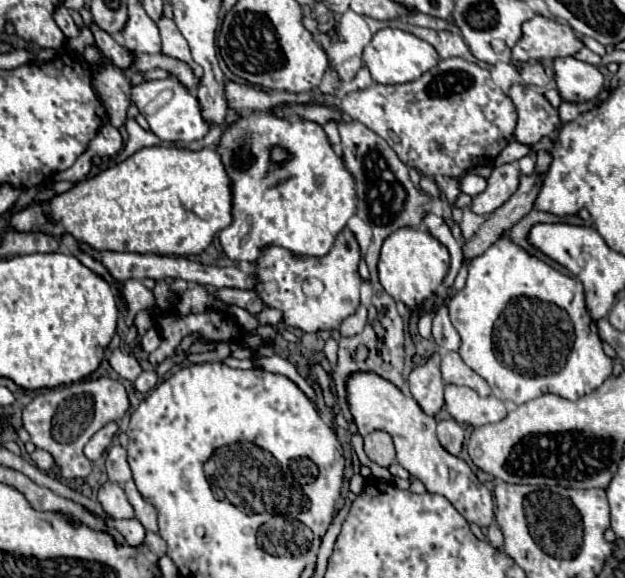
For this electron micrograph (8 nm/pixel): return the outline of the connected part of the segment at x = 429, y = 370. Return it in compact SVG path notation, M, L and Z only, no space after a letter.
M436 353L426 365L412 369L408 377L410 393L426 415L436 415L444 407L444 395L442 395L444 381L442 381L438 363L440 363L440 357Z

